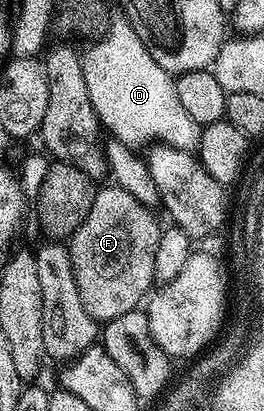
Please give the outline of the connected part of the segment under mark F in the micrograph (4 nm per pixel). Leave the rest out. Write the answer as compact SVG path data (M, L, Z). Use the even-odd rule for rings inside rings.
M115 186L102 187L95 189L90 212L67 245L82 306L97 322L137 311L145 303L156 280L154 254L158 254L162 231L162 224L156 221L157 213L138 202L134 194Z

